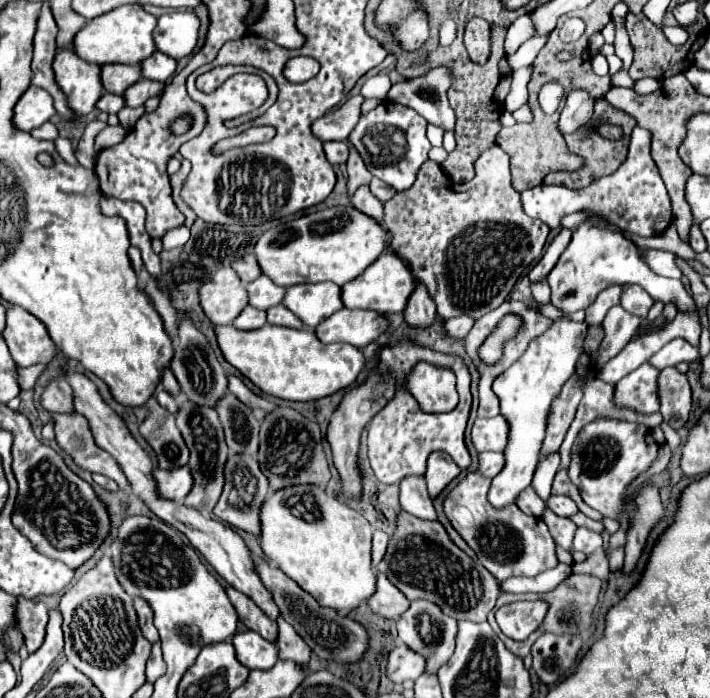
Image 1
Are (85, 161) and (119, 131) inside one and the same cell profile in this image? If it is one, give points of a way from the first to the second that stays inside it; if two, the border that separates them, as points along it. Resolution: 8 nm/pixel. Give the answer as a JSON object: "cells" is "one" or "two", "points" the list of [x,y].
{"cells":"two","points":[[98,153],[94,148],[95,139],[98,136],[98,134],[100,134],[102,130],[105,129],[108,125]]}

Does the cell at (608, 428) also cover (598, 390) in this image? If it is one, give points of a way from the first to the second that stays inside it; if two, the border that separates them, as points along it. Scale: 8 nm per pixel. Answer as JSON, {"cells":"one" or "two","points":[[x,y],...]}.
{"cells":"two","points":[[568,470],[571,449],[579,431],[582,431],[583,427],[595,422],[597,419],[613,418],[627,420],[630,423],[646,425],[650,430]]}

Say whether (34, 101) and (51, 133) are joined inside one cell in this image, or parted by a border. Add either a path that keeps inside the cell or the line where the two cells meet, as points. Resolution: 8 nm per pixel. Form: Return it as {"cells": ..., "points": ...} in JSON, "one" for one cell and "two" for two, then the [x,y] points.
{"cells":"two","points":[[30,132],[33,129],[36,129],[37,127],[43,125],[43,123],[50,121]]}

